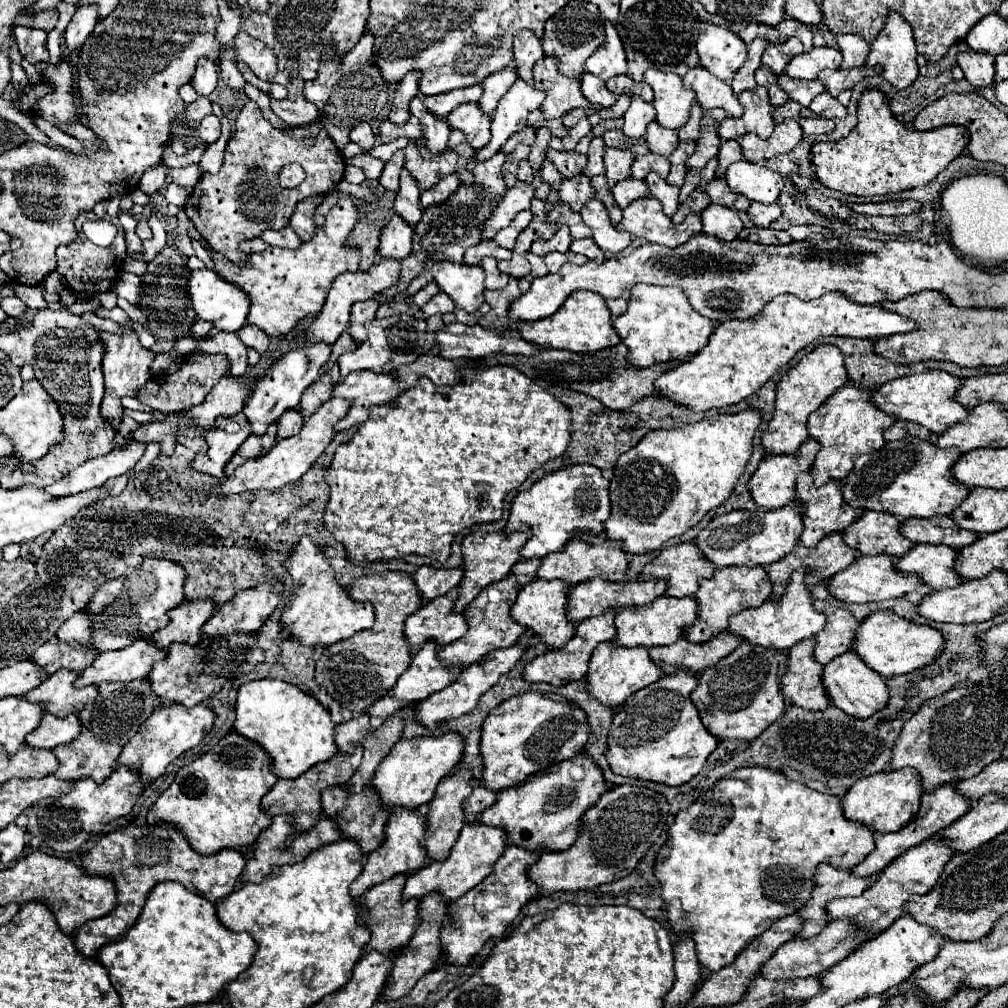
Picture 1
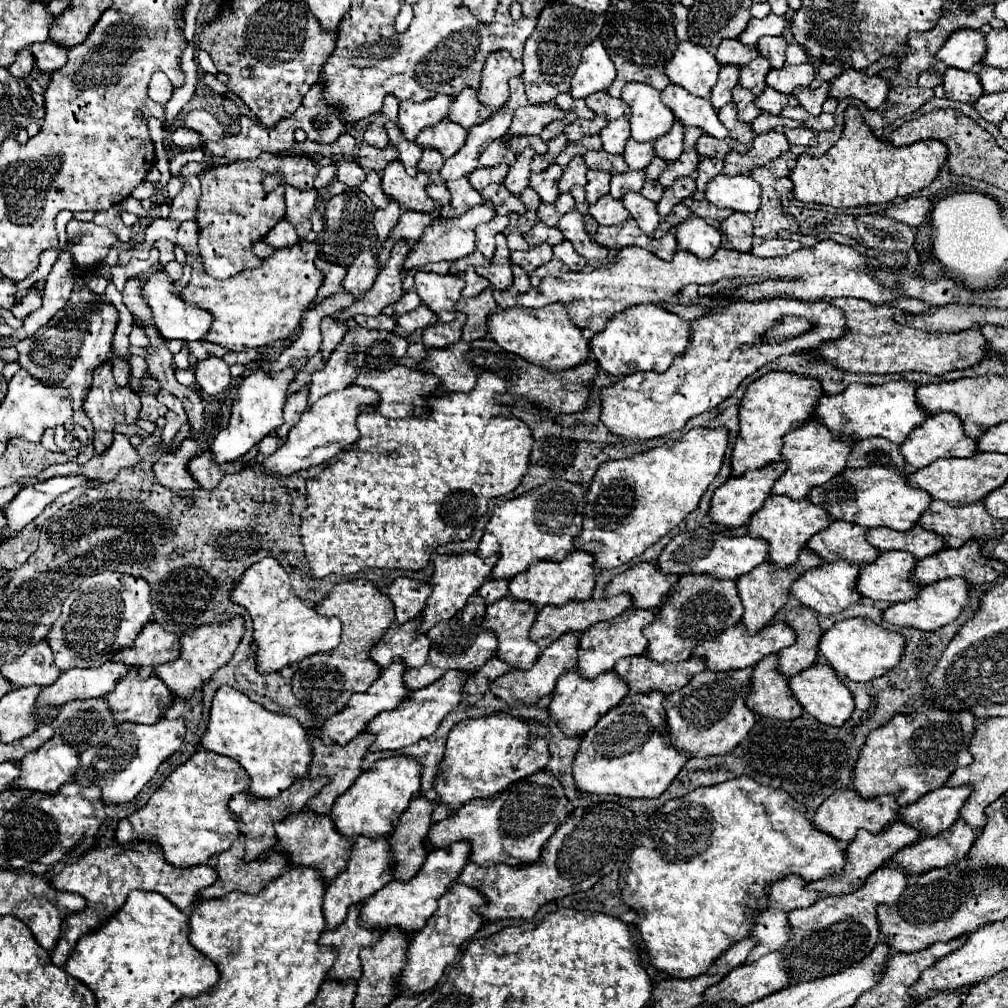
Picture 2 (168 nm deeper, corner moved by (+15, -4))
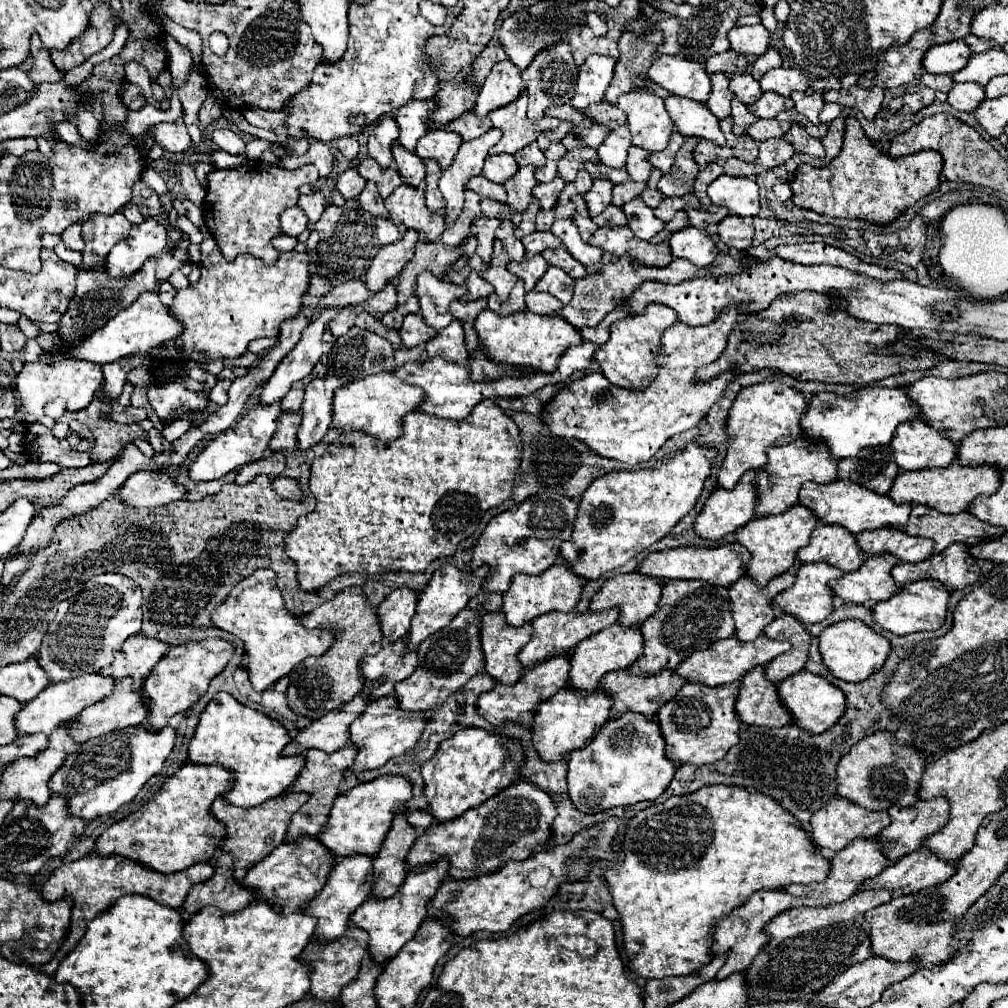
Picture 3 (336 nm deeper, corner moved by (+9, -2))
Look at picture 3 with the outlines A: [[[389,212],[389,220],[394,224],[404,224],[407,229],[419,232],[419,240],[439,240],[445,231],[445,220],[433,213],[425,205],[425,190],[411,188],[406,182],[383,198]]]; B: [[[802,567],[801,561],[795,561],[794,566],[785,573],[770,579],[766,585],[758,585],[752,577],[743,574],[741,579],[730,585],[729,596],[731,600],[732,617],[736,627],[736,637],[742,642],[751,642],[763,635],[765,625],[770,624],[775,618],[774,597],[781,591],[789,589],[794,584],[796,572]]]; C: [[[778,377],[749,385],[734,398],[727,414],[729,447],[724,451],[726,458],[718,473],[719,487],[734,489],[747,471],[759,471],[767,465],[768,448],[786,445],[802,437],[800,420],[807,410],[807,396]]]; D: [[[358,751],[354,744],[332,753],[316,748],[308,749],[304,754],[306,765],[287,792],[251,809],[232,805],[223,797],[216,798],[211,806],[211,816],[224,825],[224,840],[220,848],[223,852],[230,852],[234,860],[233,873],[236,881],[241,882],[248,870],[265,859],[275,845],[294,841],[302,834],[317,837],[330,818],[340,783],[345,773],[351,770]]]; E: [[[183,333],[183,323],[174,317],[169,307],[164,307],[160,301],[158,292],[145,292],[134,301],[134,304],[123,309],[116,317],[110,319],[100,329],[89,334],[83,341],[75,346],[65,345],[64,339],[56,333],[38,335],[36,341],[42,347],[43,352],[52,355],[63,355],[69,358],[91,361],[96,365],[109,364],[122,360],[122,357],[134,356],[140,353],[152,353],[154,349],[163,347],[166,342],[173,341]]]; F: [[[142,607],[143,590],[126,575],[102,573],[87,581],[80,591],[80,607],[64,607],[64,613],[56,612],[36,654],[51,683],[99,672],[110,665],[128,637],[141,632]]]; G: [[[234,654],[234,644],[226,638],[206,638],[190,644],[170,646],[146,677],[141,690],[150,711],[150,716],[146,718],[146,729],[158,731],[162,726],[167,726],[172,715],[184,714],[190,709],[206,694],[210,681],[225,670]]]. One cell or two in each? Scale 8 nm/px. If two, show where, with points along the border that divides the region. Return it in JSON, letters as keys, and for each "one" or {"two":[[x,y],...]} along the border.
{"A":"one","B":"one","C":"one","D":{"two":[[287,792],[305,791],[309,798],[291,816],[283,839],[284,841]]},"E":"one","F":"one","G":"one"}

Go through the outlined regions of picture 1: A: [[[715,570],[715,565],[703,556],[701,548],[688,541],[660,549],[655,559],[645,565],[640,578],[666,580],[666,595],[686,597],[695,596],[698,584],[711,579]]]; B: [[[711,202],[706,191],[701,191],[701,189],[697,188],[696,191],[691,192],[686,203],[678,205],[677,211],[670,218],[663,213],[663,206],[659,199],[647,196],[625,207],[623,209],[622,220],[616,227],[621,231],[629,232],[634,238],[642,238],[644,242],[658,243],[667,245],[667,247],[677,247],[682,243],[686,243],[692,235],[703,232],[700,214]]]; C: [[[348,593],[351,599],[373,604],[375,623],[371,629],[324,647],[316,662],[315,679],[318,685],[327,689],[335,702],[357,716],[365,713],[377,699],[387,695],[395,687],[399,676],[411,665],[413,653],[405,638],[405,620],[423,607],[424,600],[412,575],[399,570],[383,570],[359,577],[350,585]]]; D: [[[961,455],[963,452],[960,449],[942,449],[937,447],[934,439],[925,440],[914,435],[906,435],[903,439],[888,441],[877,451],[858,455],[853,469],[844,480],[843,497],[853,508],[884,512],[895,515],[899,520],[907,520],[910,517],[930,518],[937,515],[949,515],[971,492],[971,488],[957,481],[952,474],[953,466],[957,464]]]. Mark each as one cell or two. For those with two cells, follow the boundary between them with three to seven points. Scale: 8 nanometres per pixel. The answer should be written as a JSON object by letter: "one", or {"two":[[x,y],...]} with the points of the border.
{"A":"one","B":{"two":[[699,214],[690,213],[681,222],[675,222],[670,219]]},"C":"one","D":"one"}

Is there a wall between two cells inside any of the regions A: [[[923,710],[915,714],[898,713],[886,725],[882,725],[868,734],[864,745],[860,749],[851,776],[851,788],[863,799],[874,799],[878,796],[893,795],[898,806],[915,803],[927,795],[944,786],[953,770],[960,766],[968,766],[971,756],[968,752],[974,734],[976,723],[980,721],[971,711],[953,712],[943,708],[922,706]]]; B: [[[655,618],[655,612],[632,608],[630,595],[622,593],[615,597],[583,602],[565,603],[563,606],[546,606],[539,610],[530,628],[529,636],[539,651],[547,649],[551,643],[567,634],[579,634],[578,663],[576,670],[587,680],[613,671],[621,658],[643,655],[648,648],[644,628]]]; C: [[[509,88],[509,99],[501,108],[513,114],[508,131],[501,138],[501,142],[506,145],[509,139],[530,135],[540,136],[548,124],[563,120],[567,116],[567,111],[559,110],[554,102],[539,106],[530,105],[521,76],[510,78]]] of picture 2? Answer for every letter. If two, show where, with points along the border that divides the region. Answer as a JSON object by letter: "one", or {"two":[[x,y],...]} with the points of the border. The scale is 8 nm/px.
{"A":"one","B":{"two":[[631,608],[628,607],[609,621],[599,620],[579,634]]},"C":"one"}

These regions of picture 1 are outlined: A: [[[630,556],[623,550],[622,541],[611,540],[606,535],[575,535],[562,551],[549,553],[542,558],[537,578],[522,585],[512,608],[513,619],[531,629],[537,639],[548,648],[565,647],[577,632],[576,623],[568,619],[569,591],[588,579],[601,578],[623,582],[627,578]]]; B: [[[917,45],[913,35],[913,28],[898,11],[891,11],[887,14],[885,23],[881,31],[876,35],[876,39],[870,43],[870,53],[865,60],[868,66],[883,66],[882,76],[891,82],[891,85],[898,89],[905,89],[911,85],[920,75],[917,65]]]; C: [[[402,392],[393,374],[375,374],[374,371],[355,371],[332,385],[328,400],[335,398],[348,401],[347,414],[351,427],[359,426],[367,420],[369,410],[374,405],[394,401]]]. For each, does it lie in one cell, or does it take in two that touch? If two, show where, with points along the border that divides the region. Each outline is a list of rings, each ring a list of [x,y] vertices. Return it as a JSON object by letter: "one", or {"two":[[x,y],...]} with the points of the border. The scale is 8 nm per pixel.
{"A":{"two":[[537,578],[549,580],[558,578],[572,586]]},"B":"one","C":"one"}

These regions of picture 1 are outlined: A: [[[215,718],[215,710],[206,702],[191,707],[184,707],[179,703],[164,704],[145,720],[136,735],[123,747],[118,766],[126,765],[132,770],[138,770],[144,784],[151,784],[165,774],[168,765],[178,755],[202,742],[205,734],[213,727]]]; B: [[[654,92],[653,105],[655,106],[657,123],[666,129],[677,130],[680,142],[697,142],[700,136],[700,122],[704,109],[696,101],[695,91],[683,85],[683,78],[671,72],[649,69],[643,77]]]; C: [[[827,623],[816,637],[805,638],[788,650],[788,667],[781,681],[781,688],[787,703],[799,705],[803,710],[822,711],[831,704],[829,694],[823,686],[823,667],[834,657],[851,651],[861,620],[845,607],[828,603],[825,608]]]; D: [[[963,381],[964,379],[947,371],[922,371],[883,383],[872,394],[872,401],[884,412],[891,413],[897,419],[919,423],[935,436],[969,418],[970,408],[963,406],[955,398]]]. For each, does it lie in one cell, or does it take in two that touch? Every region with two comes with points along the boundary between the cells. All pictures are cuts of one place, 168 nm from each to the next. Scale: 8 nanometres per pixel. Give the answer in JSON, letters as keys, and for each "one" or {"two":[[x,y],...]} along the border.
{"A":"one","B":{"two":[[695,99],[691,104],[686,121],[677,130]]},"C":{"two":[[815,637],[813,655],[818,662],[824,665]]},"D":"one"}

